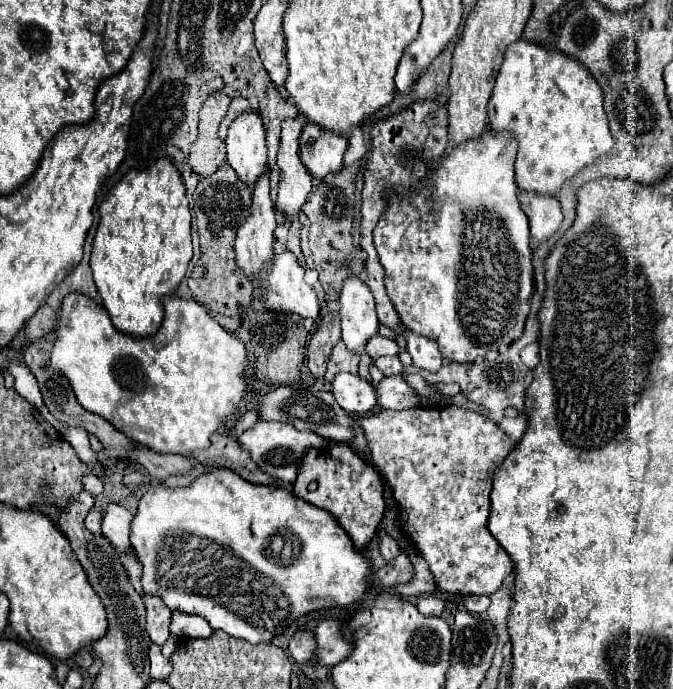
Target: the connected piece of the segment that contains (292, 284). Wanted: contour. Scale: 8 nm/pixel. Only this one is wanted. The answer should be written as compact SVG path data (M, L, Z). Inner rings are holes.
M278 252L274 256L272 272L264 276L268 280L268 306L272 310L282 308L302 318L320 318L320 304L316 292L304 282L304 268L296 262L292 252Z

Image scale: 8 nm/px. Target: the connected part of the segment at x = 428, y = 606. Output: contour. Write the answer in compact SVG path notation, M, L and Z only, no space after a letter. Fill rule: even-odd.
M420 596L417 607L424 616L442 616L442 612L446 610L446 602L438 596Z

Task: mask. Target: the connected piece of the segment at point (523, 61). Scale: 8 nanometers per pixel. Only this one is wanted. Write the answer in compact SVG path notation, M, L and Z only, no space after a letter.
M524 40L510 44L488 102L488 126L492 132L506 132L518 140L516 184L520 190L542 196L558 196L566 180L570 180L582 168L592 166L614 148L614 138L610 134L602 100L600 86L578 60L572 60L562 52L528 44Z

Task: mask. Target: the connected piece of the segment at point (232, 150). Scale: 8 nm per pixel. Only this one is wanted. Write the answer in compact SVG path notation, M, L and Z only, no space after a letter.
M258 112L238 116L226 136L228 164L238 174L240 182L254 188L260 176L268 170L264 122Z

